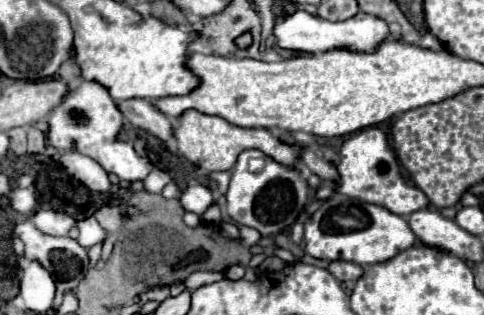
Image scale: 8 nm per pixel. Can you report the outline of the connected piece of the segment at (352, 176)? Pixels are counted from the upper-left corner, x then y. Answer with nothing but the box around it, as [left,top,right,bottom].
[337,127,429,215]

